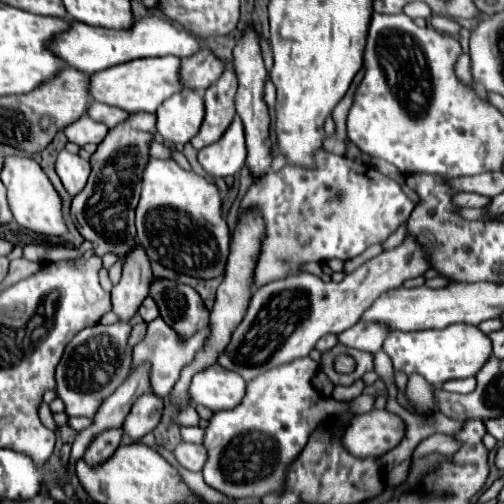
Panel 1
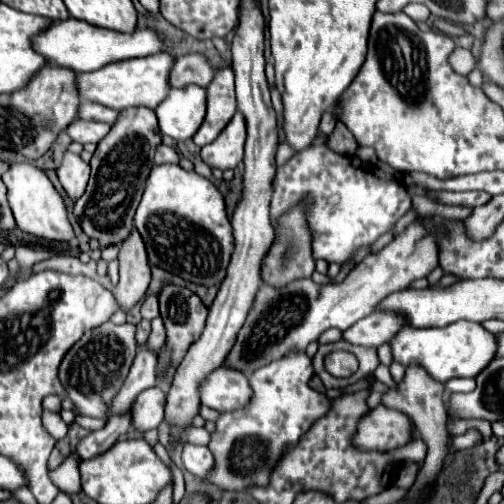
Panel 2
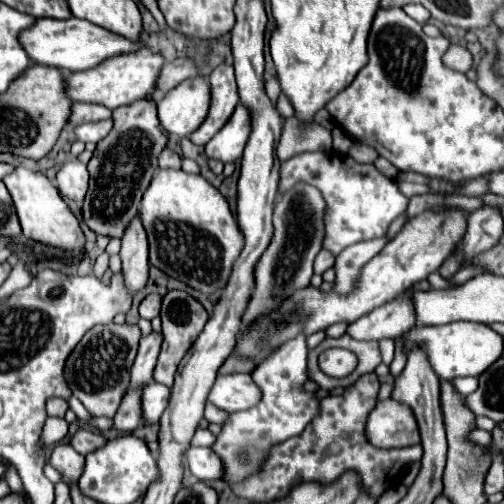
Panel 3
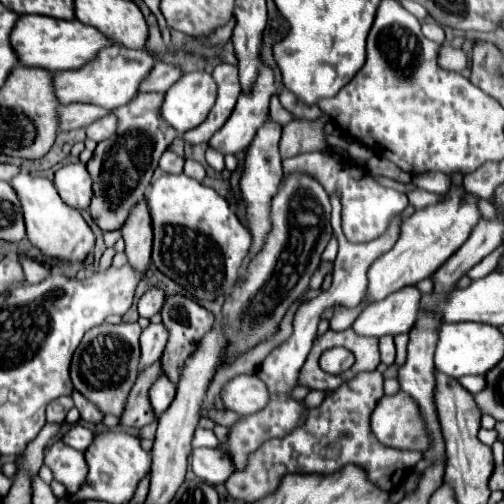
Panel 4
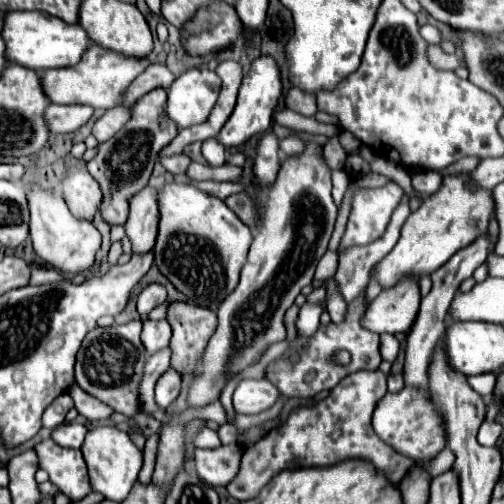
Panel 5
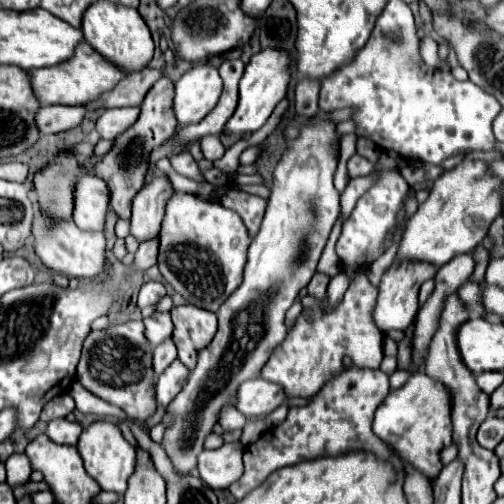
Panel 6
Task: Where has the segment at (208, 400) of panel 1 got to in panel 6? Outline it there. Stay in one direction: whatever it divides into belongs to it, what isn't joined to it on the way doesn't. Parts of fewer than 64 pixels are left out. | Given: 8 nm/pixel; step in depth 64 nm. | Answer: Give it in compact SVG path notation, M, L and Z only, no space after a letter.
M264 378L248 380L238 388L238 404L236 408L246 416L266 416L276 410L286 400L284 388L280 384L272 384Z

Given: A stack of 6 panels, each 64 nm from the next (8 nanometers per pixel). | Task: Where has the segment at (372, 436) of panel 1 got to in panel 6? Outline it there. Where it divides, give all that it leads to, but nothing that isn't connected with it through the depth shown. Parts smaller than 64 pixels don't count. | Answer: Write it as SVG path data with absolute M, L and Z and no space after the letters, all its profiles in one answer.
M414 372L402 388L392 390L378 406L374 416L374 434L390 442L412 468L420 468L420 472L424 472L424 476L428 476L432 482L442 470L440 452L452 444L448 392L444 392L440 384L432 384L424 372Z

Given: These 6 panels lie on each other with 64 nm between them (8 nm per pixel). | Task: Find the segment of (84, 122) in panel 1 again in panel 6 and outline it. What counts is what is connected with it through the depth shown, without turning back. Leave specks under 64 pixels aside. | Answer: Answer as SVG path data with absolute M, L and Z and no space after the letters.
M110 108L104 110L96 122L96 130L104 140L114 140L122 132L126 132L136 116L140 116L140 108Z

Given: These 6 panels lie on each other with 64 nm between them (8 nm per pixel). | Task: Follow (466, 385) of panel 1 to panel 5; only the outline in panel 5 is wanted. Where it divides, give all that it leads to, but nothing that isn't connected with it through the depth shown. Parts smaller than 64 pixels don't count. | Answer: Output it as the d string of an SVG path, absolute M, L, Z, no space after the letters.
M496 372L470 376L468 382L470 382L470 386L472 386L478 394L482 394L482 396L492 396L492 388L496 386Z

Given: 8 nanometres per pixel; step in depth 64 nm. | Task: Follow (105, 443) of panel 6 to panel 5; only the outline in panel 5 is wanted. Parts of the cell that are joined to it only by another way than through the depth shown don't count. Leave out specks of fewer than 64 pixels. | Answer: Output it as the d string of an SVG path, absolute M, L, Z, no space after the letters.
M116 426L90 428L80 450L82 450L82 456L88 466L92 490L104 494L108 500L122 502L128 496L128 492L130 492L132 484L136 482L136 476L142 468L142 450L138 450L132 444L132 440L128 438L128 434L118 430Z

